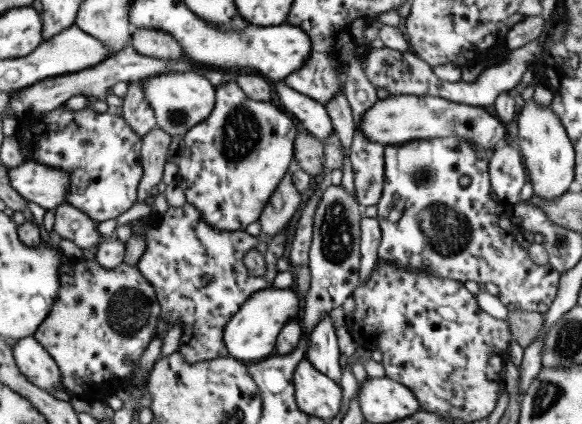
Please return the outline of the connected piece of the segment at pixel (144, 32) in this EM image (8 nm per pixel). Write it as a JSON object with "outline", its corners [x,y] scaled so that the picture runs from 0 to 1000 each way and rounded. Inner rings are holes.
{"outline":[[[232,68],[225,78],[225,111],[242,130],[278,139],[278,144],[302,144],[313,137],[313,111],[299,97],[292,78],[278,68]]]}

